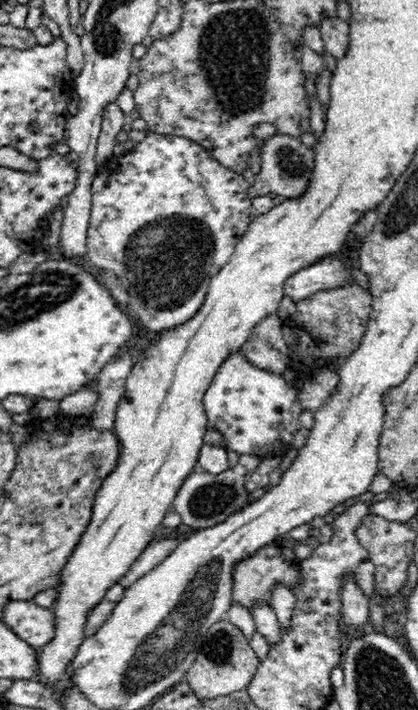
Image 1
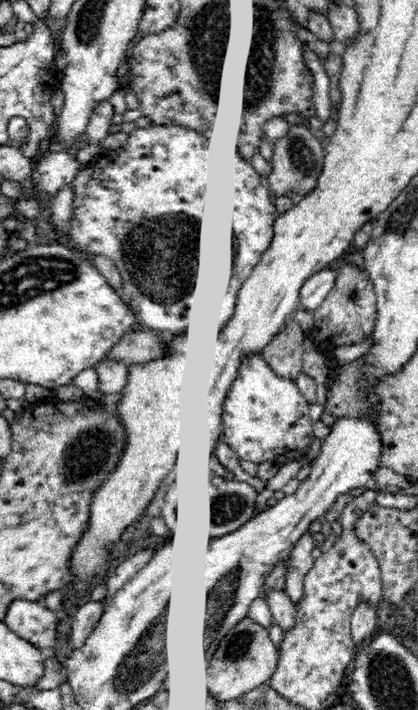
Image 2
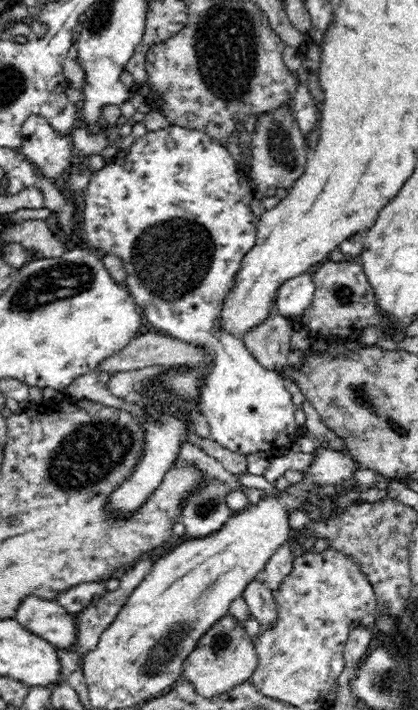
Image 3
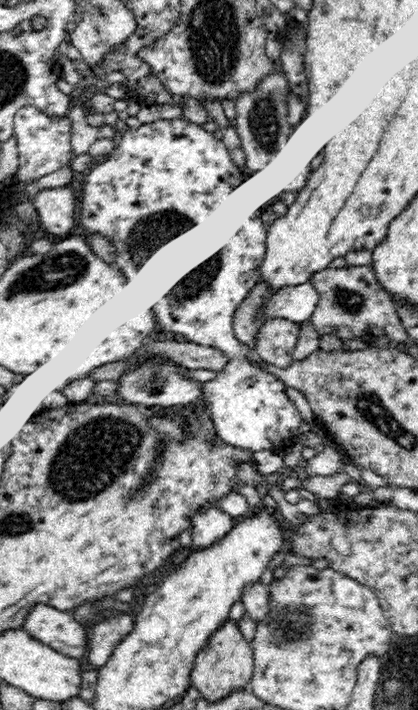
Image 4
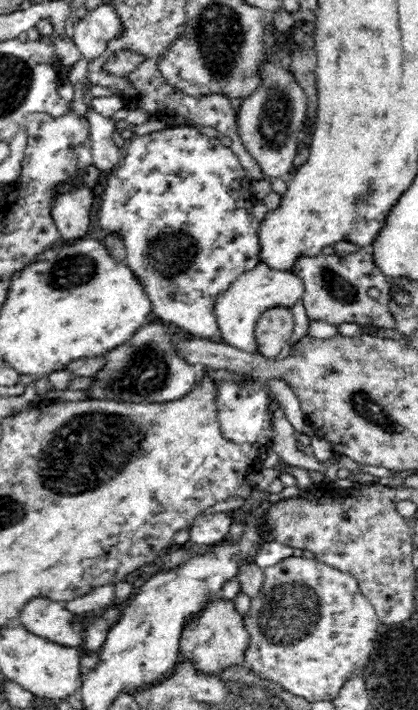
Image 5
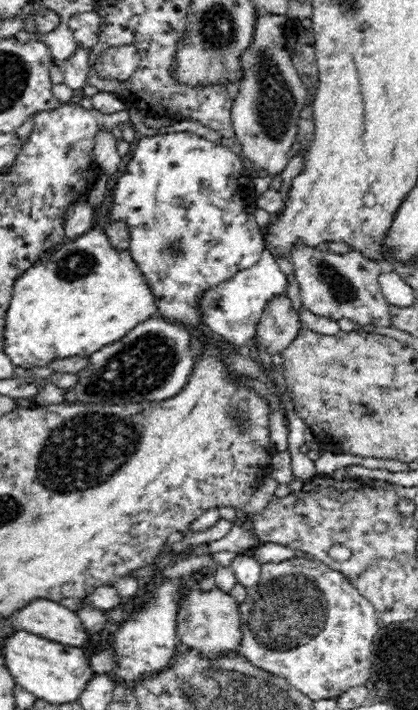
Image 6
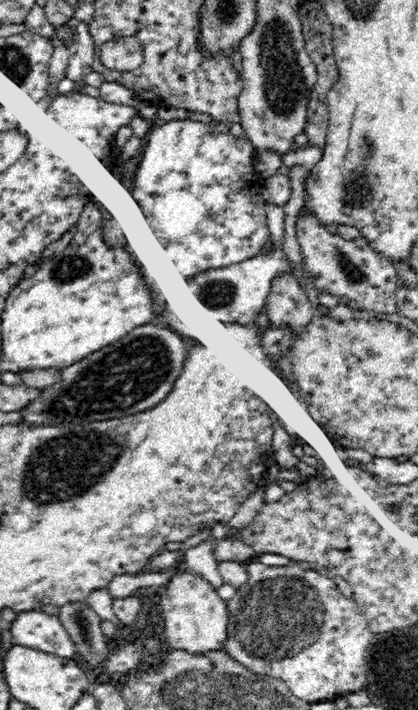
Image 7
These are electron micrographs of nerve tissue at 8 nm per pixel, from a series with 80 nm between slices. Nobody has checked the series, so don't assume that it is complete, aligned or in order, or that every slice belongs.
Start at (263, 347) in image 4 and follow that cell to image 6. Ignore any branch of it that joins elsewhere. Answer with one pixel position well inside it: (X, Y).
(279, 325)

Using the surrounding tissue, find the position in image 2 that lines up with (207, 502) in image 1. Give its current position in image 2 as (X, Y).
(225, 509)

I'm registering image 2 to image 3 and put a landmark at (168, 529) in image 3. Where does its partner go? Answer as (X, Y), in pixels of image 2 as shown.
(154, 531)

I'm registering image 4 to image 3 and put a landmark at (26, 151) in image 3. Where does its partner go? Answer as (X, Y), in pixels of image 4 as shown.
(19, 146)

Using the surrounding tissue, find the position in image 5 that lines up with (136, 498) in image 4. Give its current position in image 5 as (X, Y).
(133, 495)

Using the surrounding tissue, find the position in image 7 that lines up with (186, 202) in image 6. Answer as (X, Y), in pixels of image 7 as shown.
(194, 194)

